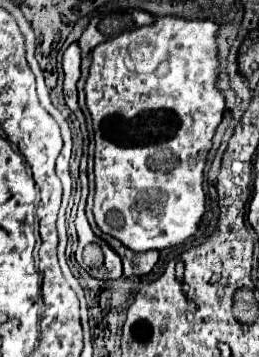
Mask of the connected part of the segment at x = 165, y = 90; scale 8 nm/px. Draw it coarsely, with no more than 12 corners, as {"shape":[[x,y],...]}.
{"shape":[[217,25],[93,51],[93,215],[133,251],[197,231],[225,113]]}

